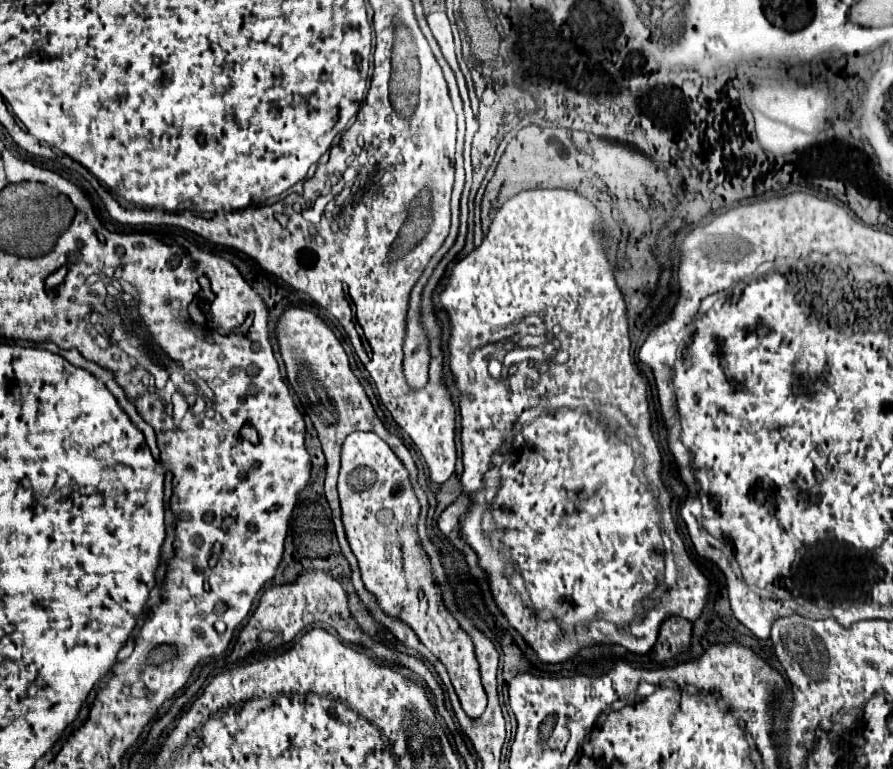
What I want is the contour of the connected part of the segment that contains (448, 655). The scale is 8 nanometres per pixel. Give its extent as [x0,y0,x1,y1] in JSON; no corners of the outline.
[337,432,487,718]

